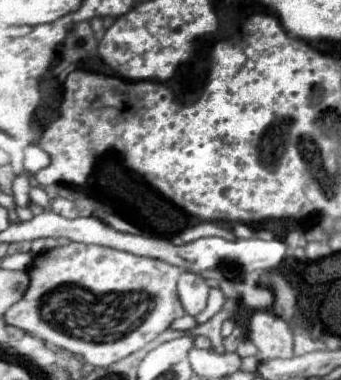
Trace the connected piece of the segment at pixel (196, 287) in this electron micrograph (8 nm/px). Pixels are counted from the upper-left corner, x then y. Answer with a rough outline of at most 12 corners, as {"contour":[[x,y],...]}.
{"contour":[[183,271],[177,297],[189,315],[207,305],[209,285],[199,273]]}

